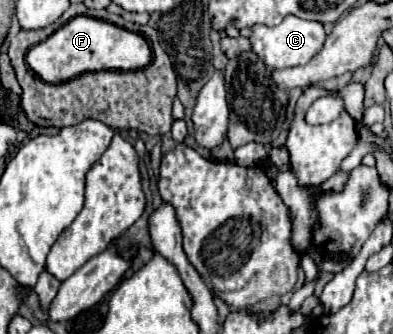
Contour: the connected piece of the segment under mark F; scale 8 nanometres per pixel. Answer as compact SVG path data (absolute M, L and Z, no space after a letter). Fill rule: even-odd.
M75 16L45 42L33 46L25 56L27 66L47 84L61 84L85 72L139 70L151 62L151 48L141 34L123 30L111 22L91 16Z

